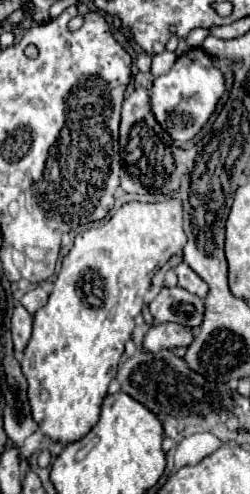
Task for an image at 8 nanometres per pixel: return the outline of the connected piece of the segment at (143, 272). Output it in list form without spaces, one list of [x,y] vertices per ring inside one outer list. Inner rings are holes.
[[[166,199],[162,203],[126,203],[110,217],[110,221],[76,235],[72,249],[62,259],[48,303],[34,315],[34,331],[22,357],[32,417],[46,437],[58,443],[74,443],[96,425],[108,385],[116,377],[124,343],[130,339],[136,325],[134,319],[144,307],[150,279],[172,255],[182,251],[184,245],[182,203],[176,199]]]

